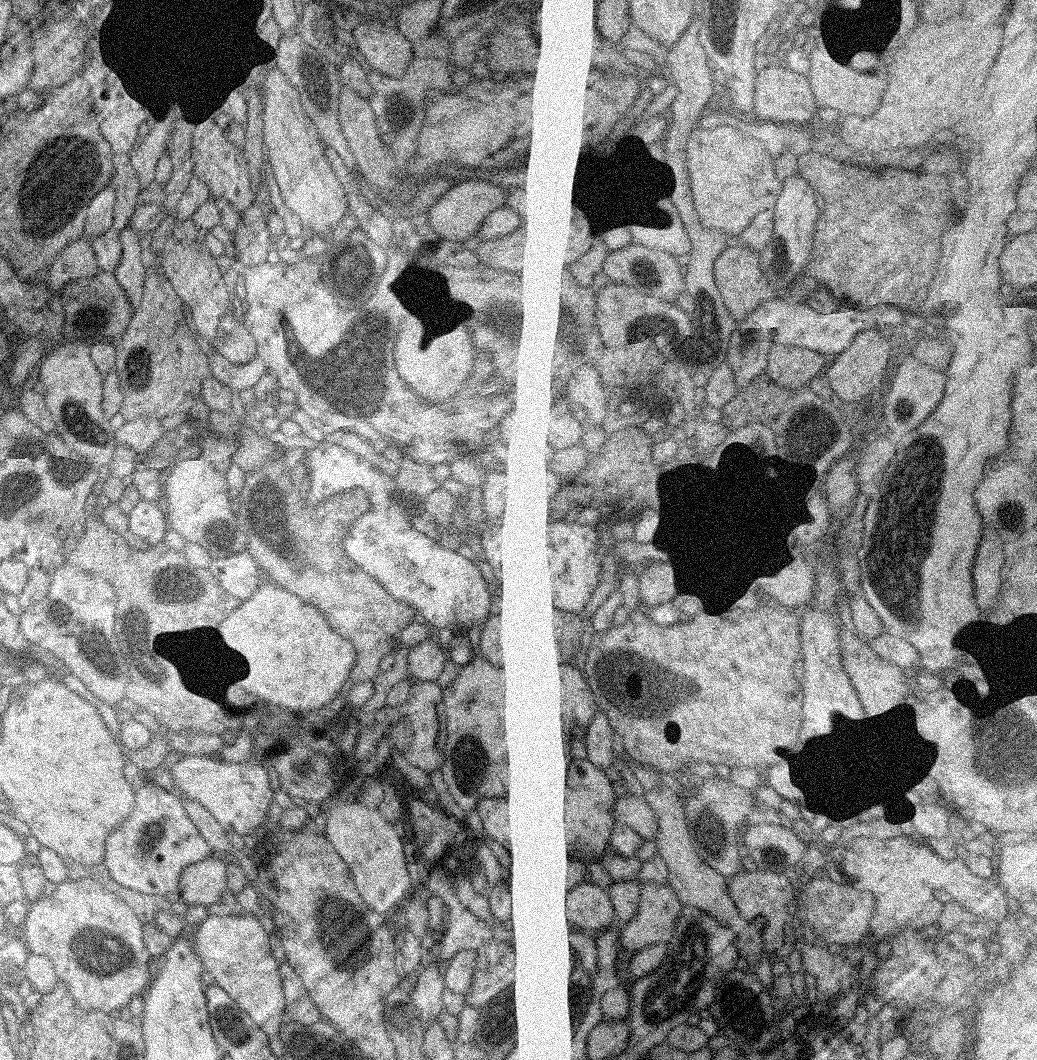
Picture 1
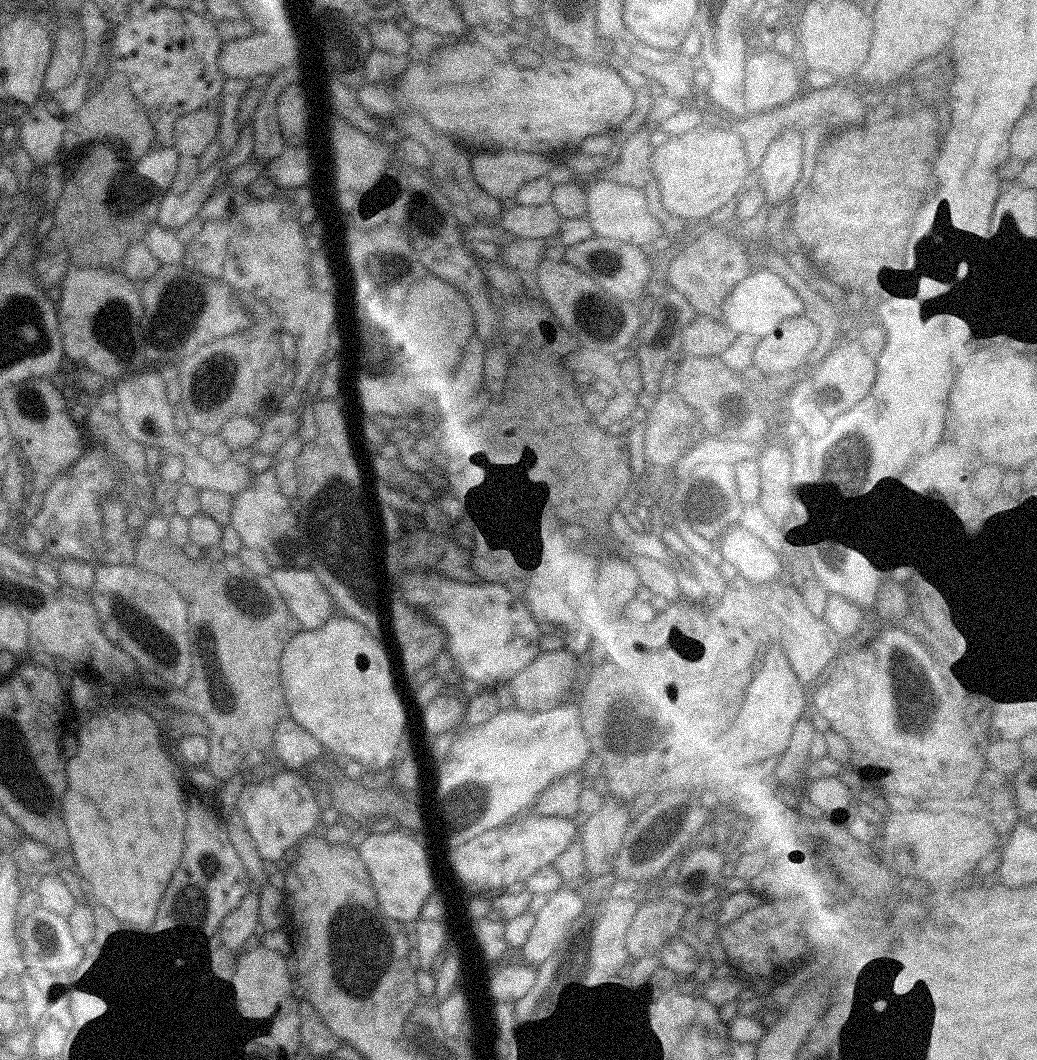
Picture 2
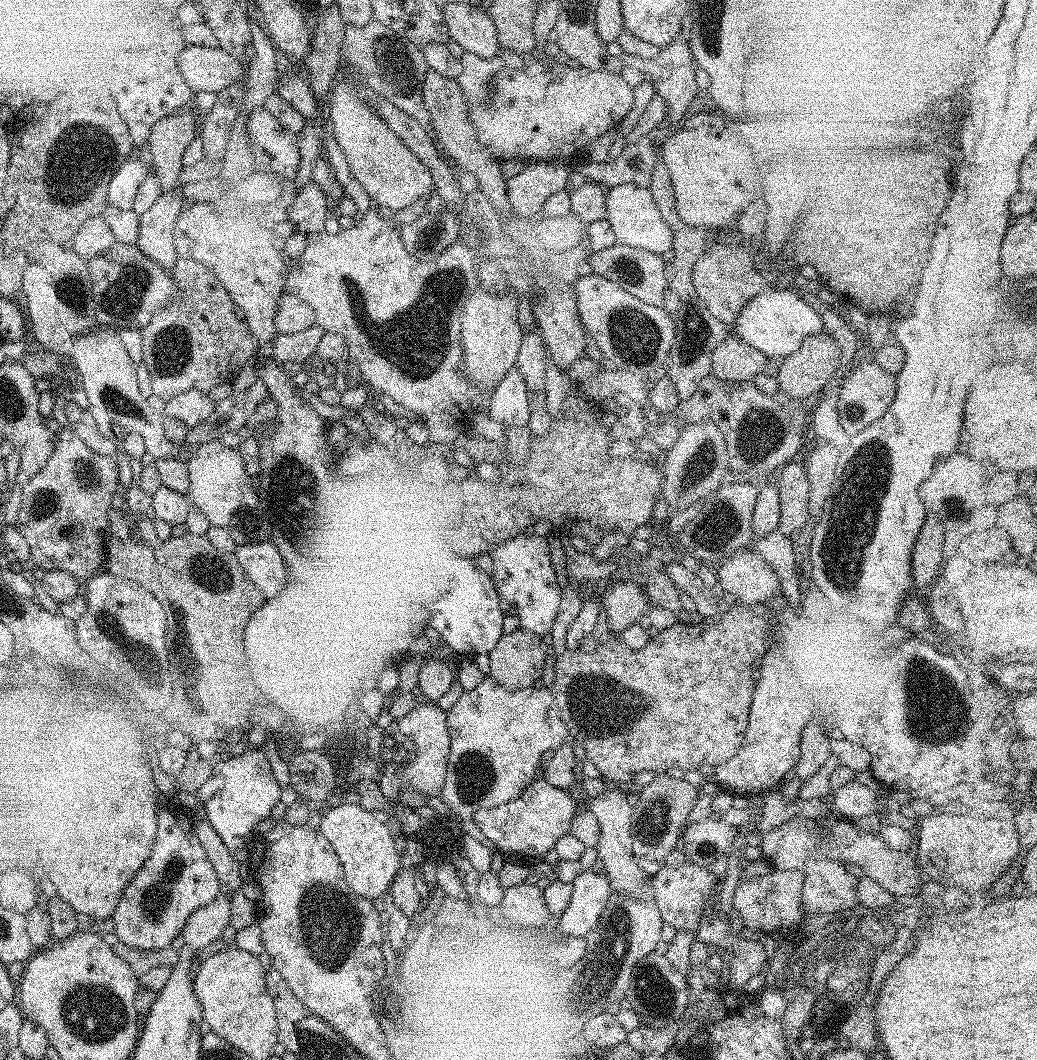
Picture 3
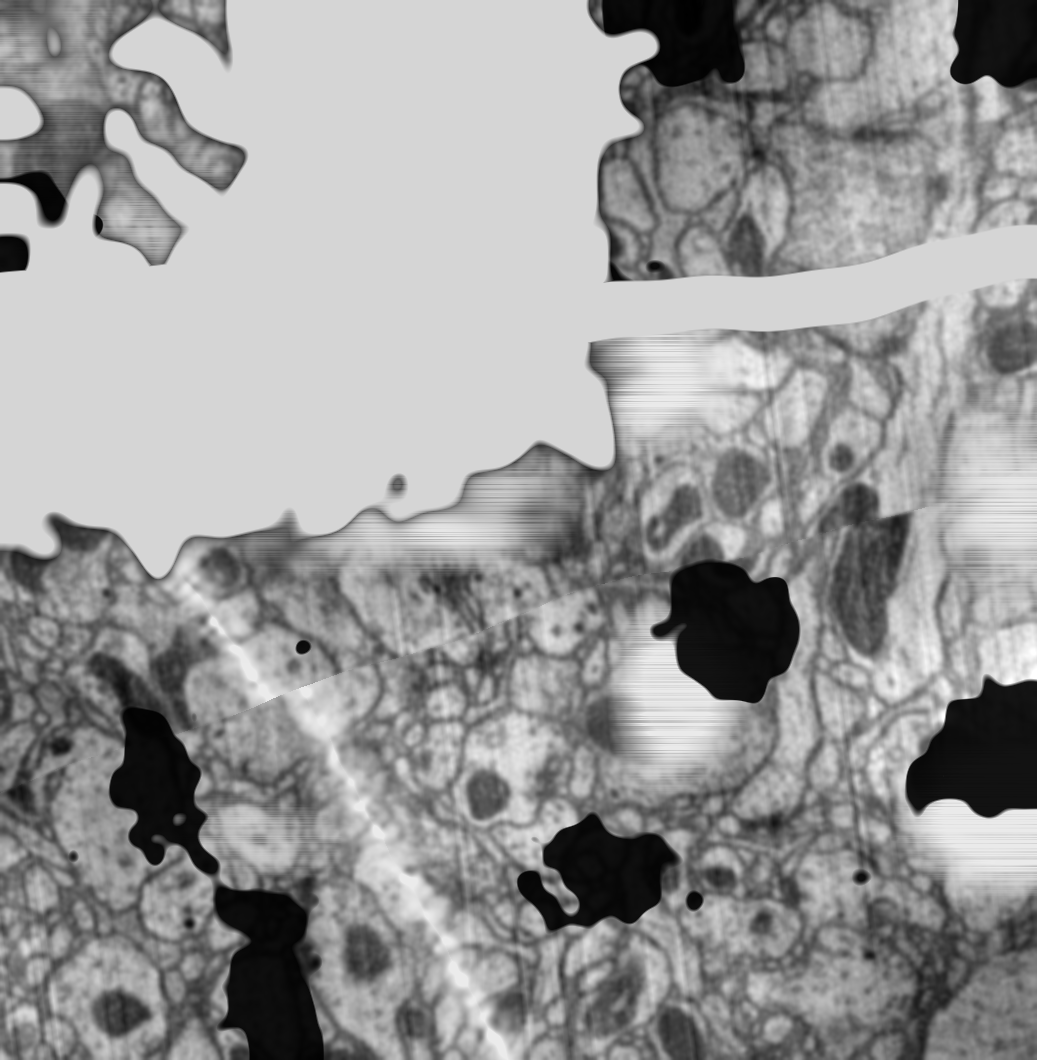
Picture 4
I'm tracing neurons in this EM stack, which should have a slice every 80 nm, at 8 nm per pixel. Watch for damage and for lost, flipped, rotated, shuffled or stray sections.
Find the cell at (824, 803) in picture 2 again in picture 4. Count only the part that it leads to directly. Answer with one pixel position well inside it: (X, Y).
(878, 833)

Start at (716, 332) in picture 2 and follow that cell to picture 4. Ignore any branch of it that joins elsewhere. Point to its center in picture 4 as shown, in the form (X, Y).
(722, 413)

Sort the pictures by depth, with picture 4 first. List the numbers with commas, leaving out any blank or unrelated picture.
4, 1, 3, 2

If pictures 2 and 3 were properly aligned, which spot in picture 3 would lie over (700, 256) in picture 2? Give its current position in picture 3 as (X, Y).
(716, 266)

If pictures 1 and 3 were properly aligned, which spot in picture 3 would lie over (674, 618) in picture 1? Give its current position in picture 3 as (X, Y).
(648, 636)

